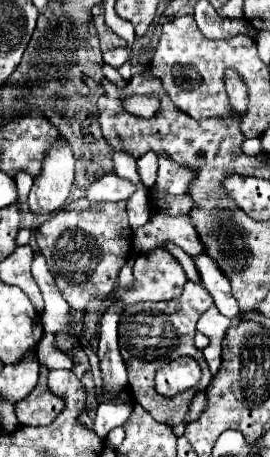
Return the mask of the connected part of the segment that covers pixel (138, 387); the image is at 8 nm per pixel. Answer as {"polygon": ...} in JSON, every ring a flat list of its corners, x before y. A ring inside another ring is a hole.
{"polygon":[[187,282,183,294,177,300,153,302,153,304,135,304,131,308,125,308,125,312,121,314,121,320,119,320,119,350,121,350,121,356,123,356,125,366,127,366,129,392,133,396,133,400,139,402,157,422,163,422,171,428,179,426,185,420,195,394,203,392,213,378,211,372,209,372,209,366,203,358,203,352,193,344,193,338,195,338,195,332,197,332,195,324,197,324,199,316,209,306,213,306,211,294,201,284],[179,356,191,356,199,362,199,366,203,370,199,384,191,390,185,390,185,394,179,394,175,398,163,398,163,396,151,394,155,372,163,364,169,364]]}

